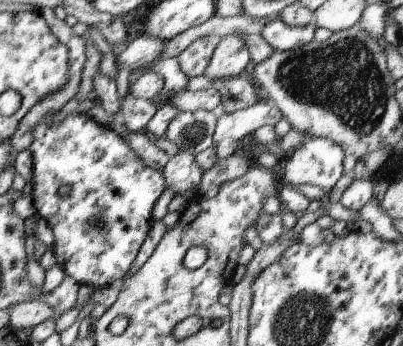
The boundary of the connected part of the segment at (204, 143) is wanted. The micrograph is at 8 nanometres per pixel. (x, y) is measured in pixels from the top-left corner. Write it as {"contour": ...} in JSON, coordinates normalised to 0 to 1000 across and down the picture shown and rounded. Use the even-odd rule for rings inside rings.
{"contour":[[[444,324],[414,364],[409,399],[444,428],[444,439],[494,445],[524,428],[524,387],[533,376],[543,324]]]}

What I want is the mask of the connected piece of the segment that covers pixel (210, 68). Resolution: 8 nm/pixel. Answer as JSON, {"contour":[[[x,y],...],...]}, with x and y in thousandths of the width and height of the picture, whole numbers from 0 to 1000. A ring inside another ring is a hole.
{"contour":[[[593,98],[543,110],[543,127],[524,156],[504,220],[514,220],[529,237],[548,225],[583,225],[603,208],[618,173],[618,139]]]}

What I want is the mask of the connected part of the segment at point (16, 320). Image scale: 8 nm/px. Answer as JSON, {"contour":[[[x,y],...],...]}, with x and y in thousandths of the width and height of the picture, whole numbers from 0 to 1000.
{"contour":[[[67,867],[27,890],[22,902],[22,948],[27,954],[57,954],[57,948],[87,948],[92,936],[112,931],[117,919],[132,919],[132,884],[102,867]]]}

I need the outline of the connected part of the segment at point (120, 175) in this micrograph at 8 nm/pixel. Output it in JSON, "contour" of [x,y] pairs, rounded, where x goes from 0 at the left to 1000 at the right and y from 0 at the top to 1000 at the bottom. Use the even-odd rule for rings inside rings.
{"contour":[[[211,329],[166,335],[141,358],[132,358],[132,335],[122,335],[87,370],[72,434],[82,457],[82,520],[72,566],[82,572],[92,624],[112,636],[132,665],[127,717],[136,728],[141,769],[151,769],[161,798],[176,798],[186,815],[216,821],[236,838],[305,803],[375,659],[380,584],[409,549],[404,497],[365,486],[335,451],[335,439],[325,439],[320,416],[300,393],[290,393],[270,364],[241,358]],[[156,532],[176,538],[166,572],[141,566],[141,543]]]}

